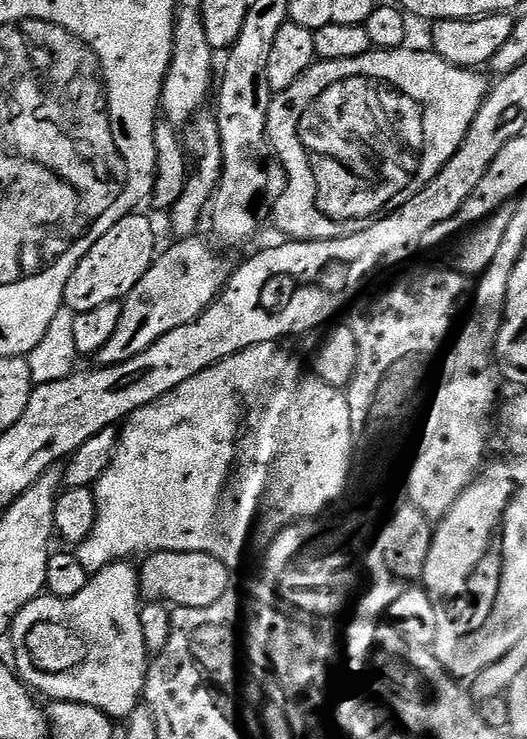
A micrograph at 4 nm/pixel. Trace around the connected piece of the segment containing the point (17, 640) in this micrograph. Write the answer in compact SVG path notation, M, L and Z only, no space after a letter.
M117 562L106 566L73 596L41 594L16 615L10 633L12 652L16 655L14 668L29 689L35 690L41 697L49 696L47 699L52 702L65 700L94 706L113 721L127 721L128 715L141 703L144 677L150 671L150 646L143 638L140 625L142 600L138 572L130 565L128 562Z

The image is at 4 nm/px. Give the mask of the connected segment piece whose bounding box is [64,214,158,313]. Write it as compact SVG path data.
M133 214L122 218L78 262L74 274L70 274L70 282L66 282L66 294L64 295L64 307L71 312L85 312L94 310L94 306L102 306L102 302L123 301L125 296L138 286L142 274L152 265L152 261L158 255L156 248L156 232L152 224L141 214Z

